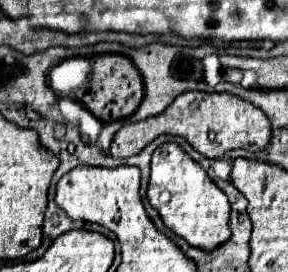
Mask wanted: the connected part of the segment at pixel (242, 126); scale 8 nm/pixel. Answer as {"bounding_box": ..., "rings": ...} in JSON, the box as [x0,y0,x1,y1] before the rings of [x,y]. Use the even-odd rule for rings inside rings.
{"bounding_box":[110,90,272,158],"rings":[[[192,90],[192,92],[180,94],[166,108],[166,112],[136,124],[122,126],[112,140],[110,154],[114,158],[128,158],[128,156],[140,154],[146,144],[150,144],[154,138],[162,134],[186,138],[192,144],[192,148],[204,154],[206,158],[220,158],[234,148],[246,148],[250,152],[258,152],[272,142],[272,128],[268,124],[268,116],[264,116],[260,108],[232,94],[218,94],[218,92],[206,94],[206,92]]]}

